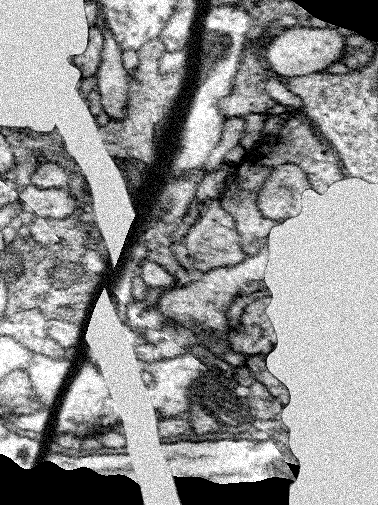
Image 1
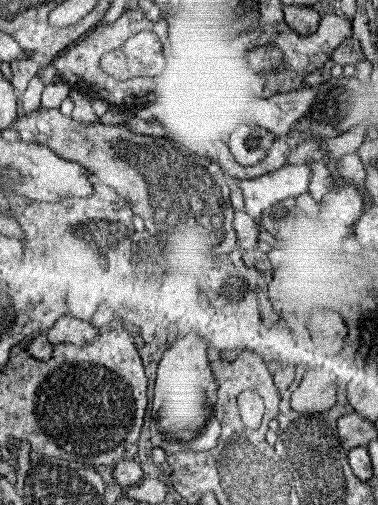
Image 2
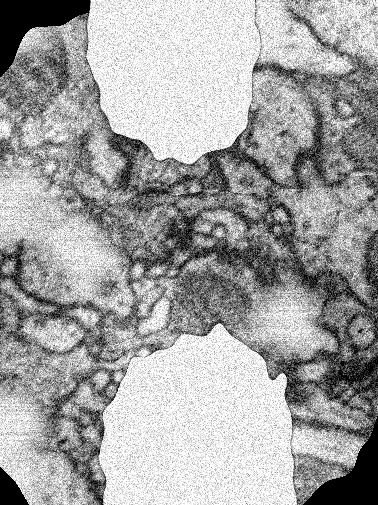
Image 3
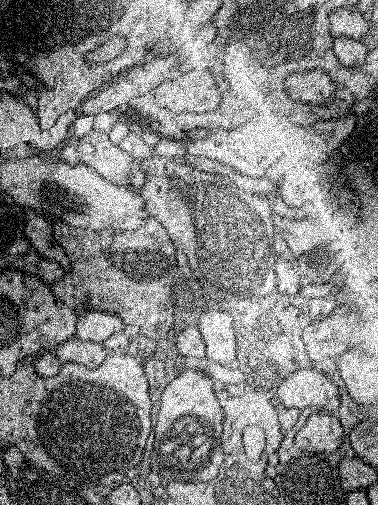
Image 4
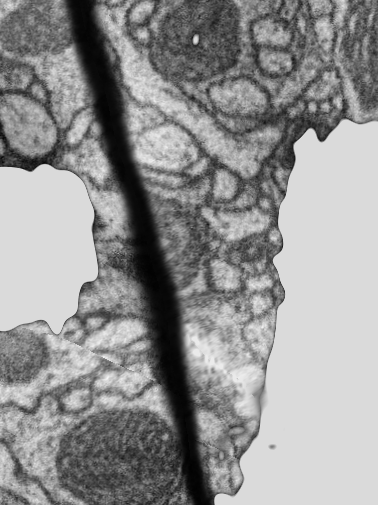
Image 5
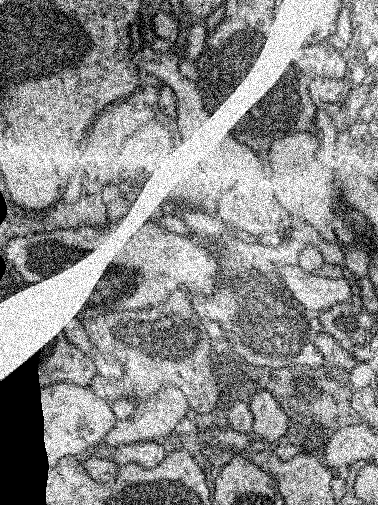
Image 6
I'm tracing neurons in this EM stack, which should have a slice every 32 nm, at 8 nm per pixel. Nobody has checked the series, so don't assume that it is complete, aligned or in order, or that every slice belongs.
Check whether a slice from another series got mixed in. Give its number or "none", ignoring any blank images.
3

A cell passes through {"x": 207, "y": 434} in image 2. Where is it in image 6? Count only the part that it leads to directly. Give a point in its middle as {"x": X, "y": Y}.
{"x": 238, "y": 480}

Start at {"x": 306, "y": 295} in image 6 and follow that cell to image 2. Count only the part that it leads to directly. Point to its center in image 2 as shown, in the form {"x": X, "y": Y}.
{"x": 290, "y": 181}

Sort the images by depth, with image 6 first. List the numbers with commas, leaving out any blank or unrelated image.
6, 1, 5, 4, 2

